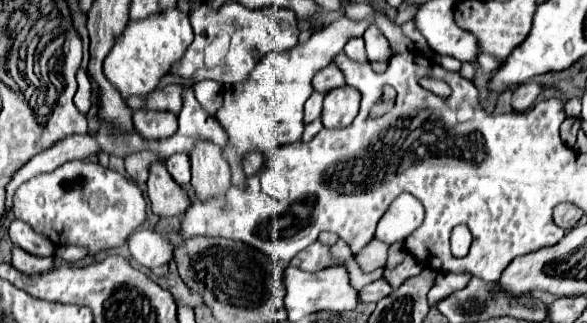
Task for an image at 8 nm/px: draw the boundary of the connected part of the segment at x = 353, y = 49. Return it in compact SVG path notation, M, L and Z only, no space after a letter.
M353 38L349 40L349 44L345 44L345 54L353 60L361 60L365 62L367 60L367 54L365 54L365 44L363 44L363 38Z

